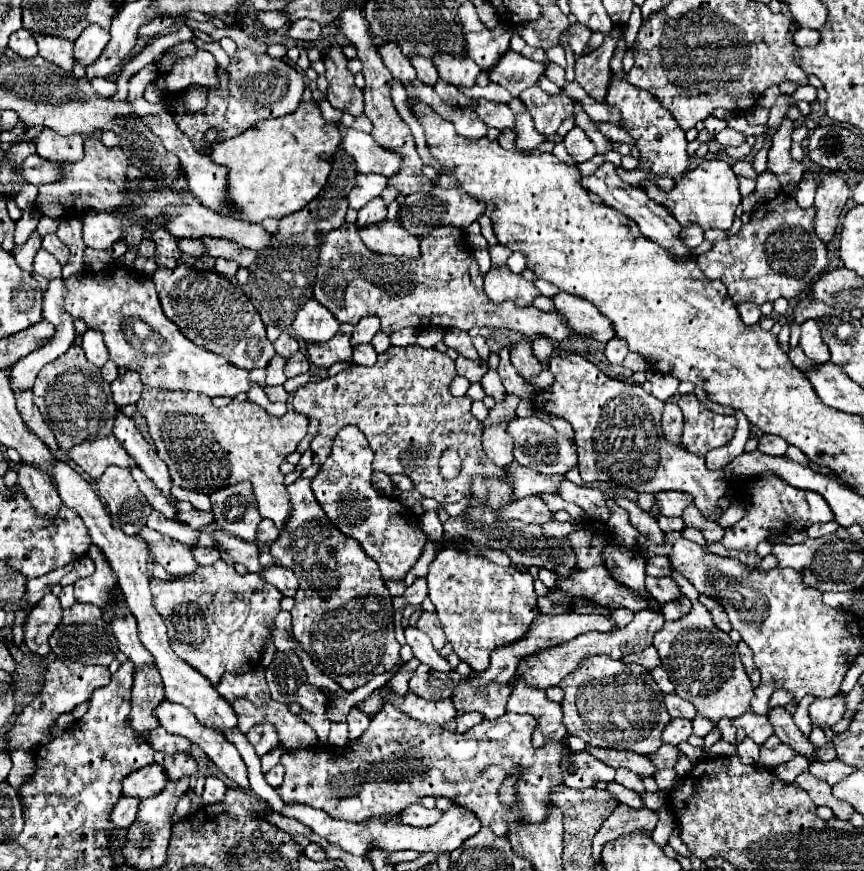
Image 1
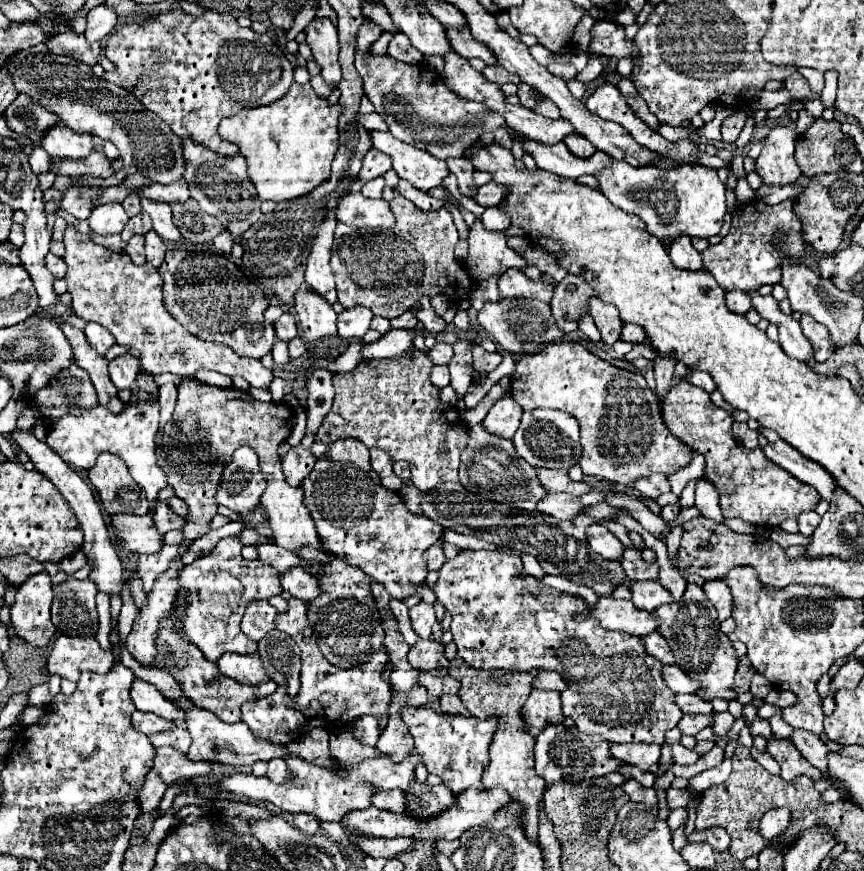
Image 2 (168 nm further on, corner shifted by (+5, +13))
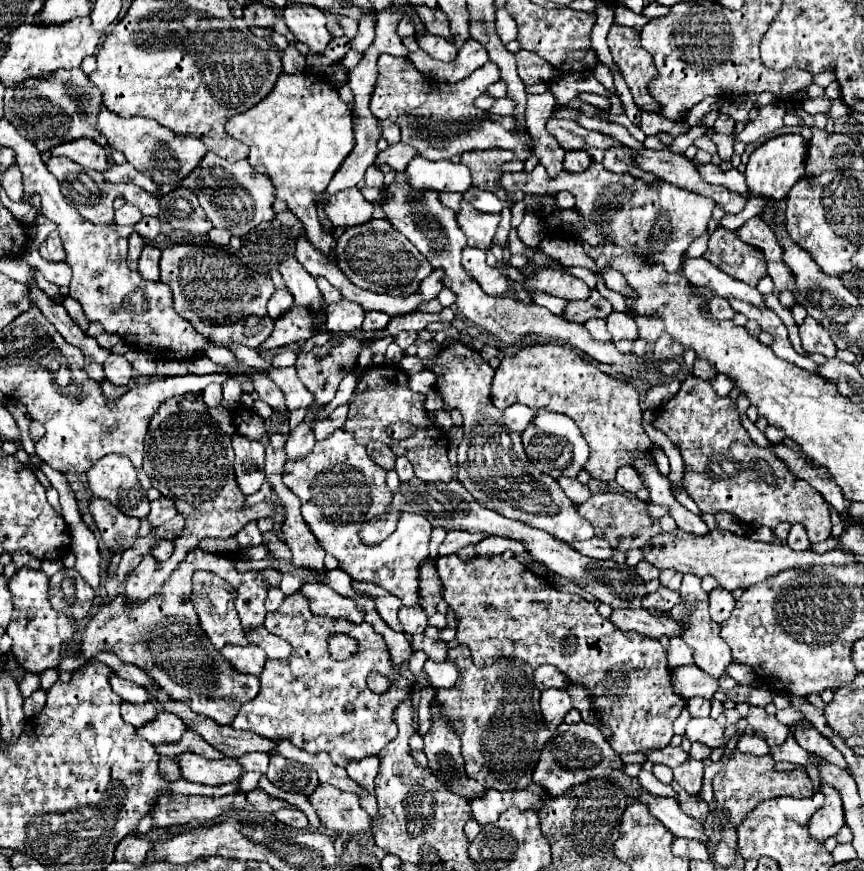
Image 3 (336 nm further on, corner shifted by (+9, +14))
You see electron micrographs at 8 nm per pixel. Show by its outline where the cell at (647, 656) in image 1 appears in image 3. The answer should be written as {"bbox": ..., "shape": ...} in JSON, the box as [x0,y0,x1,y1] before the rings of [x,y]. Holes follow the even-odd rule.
{"bbox":[669,638,695,668],"shape":[[[675,638],[669,642],[671,648],[669,648],[669,666],[675,668],[675,666],[685,666],[685,664],[695,664],[695,658],[693,658],[693,648],[687,646],[681,638]]]}

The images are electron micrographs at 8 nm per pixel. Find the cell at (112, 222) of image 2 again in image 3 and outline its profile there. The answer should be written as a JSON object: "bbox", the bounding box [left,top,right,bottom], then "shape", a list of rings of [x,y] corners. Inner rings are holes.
{"bbox":[115,204,143,226],"shape":[[[125,204],[123,208],[115,210],[115,224],[119,226],[135,226],[137,222],[141,222],[141,218],[143,218],[141,210],[133,204]]]}

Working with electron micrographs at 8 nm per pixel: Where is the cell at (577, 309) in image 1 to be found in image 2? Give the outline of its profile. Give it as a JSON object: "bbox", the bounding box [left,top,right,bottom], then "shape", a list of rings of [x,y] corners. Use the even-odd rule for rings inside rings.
{"bbox":[587,297,623,345],"shape":[[[591,297],[587,301],[587,305],[589,305],[589,315],[593,317],[593,321],[601,333],[603,343],[613,345],[619,339],[619,329],[623,327],[619,311],[613,305],[599,301],[597,297]]]}

